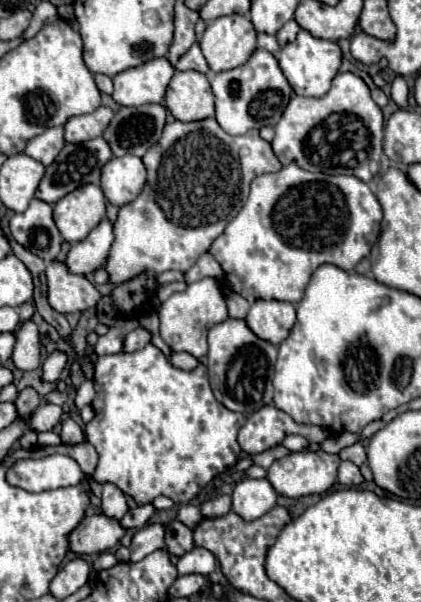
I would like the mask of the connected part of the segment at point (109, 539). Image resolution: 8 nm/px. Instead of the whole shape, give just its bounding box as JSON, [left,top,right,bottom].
[69,513,125,553]

